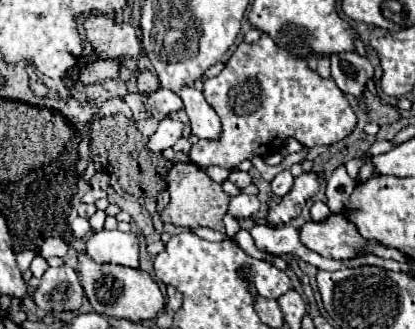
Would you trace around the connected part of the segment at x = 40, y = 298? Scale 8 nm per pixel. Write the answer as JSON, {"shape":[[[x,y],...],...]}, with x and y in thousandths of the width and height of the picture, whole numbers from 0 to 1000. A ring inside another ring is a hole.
{"shape":[[[166,805],[118,812],[104,842],[99,866],[80,891],[80,915],[108,951],[147,951],[147,945],[181,945],[195,933],[205,884],[190,860],[186,824]]]}

